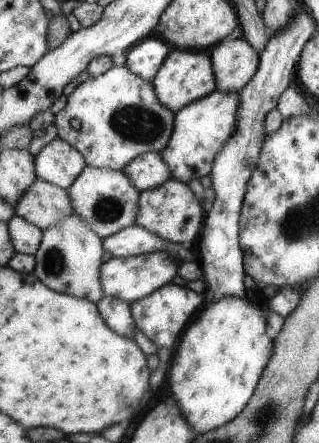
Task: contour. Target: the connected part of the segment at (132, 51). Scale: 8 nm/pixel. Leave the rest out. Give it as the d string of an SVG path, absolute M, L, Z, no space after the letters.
M147 36L125 51L125 65L137 77L151 81L157 75L170 50L171 47L167 42Z

